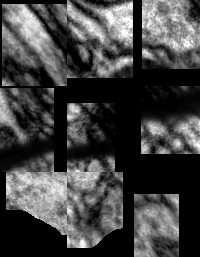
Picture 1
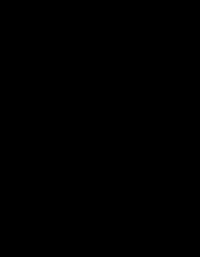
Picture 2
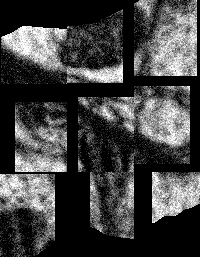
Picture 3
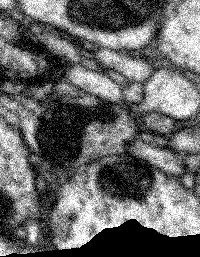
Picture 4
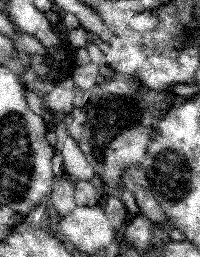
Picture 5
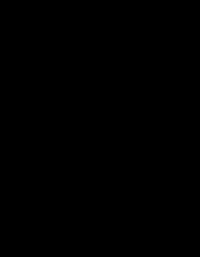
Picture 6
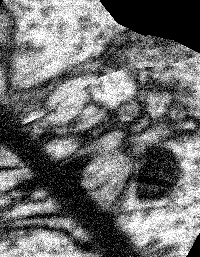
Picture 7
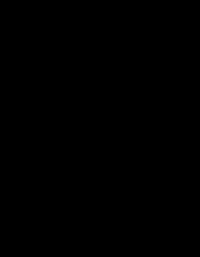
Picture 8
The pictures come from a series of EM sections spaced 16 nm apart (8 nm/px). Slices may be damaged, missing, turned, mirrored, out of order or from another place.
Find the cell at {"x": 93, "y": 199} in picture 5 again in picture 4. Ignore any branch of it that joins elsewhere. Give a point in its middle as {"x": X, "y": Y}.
{"x": 133, "y": 92}

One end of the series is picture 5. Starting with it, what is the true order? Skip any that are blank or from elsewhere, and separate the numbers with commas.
5, 7, 1, 4, 3

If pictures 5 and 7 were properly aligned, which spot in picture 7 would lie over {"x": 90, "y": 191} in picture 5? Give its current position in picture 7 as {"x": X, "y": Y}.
{"x": 94, "y": 121}

